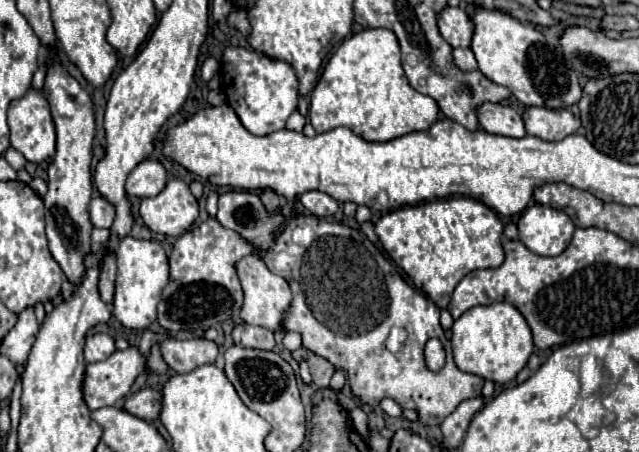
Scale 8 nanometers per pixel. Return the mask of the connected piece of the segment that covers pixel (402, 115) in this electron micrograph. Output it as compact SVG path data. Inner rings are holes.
M365 29L345 39L325 65L319 83L311 93L311 105L309 105L309 121L317 133L325 133L343 125L349 127L355 135L363 137L365 141L391 141L413 131L425 131L437 121L437 115L439 107L435 99L417 93L409 85L407 75L401 67L399 41L395 39L395 33L389 29Z

